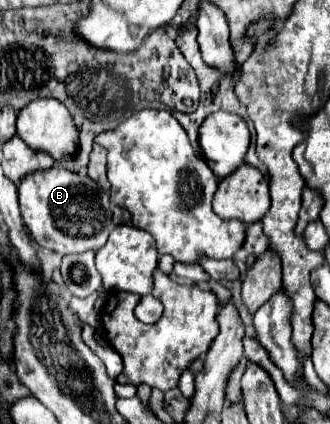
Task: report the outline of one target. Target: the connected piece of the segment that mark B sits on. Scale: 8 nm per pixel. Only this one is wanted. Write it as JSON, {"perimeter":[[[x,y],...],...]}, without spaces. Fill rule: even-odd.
{"perimeter":[[[58,166],[46,168],[42,172],[30,172],[18,182],[18,200],[24,226],[32,238],[42,246],[58,254],[80,254],[86,250],[98,250],[106,244],[108,234],[112,232],[112,210],[110,194],[98,190],[88,196],[80,188],[82,176]]]}

